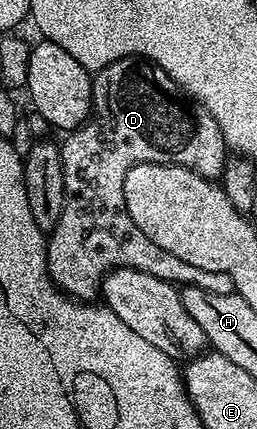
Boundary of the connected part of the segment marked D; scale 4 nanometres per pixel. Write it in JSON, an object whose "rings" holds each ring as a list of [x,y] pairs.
{"rings":[[[123,57],[106,67],[102,67],[92,78],[92,114],[79,129],[71,130],[65,141],[59,142],[62,163],[62,175],[65,179],[65,202],[62,204],[62,215],[47,238],[48,275],[61,293],[81,301],[91,302],[92,297],[101,292],[104,276],[114,269],[137,269],[146,271],[163,281],[171,281],[177,287],[196,285],[206,292],[233,292],[230,275],[202,271],[202,267],[190,267],[182,263],[178,255],[162,251],[130,219],[126,211],[124,184],[126,171],[142,163],[162,163],[186,167],[198,175],[209,179],[220,179],[223,175],[224,162],[230,156],[230,150],[224,144],[224,136],[214,123],[210,111],[193,103],[174,84],[170,75],[162,71],[152,61],[143,57]]]}

